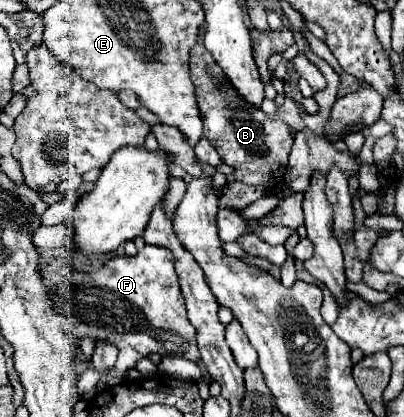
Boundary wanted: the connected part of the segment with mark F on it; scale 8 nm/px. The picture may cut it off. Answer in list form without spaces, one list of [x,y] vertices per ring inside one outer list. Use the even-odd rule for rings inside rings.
[[[145,245],[137,257],[111,257],[93,271],[71,269],[71,277],[51,287],[49,295],[53,307],[71,321],[71,335],[75,339],[93,337],[95,341],[105,341],[119,349],[113,373],[109,371],[97,383],[99,391],[119,385],[127,377],[125,371],[133,369],[139,359],[151,353],[159,353],[161,357],[185,357],[199,363],[195,327],[187,319],[185,297],[173,265],[175,257],[169,249]]]

